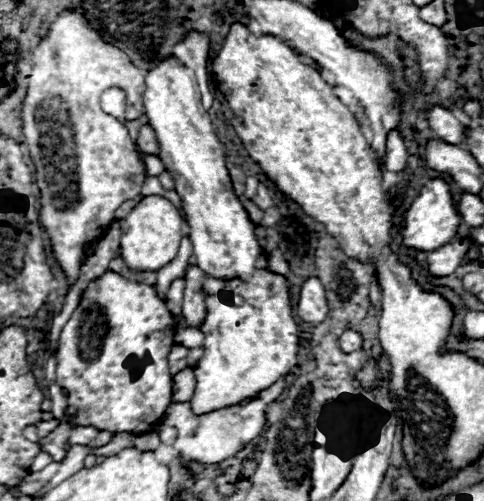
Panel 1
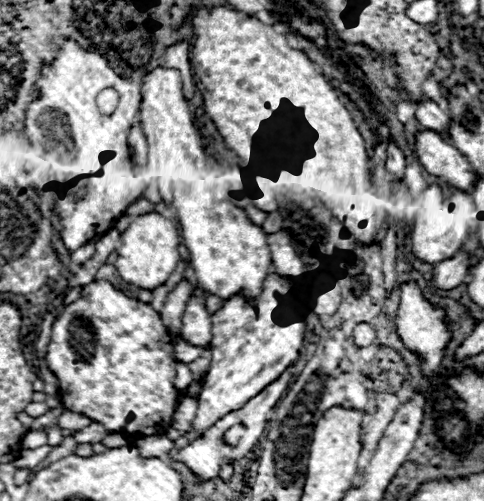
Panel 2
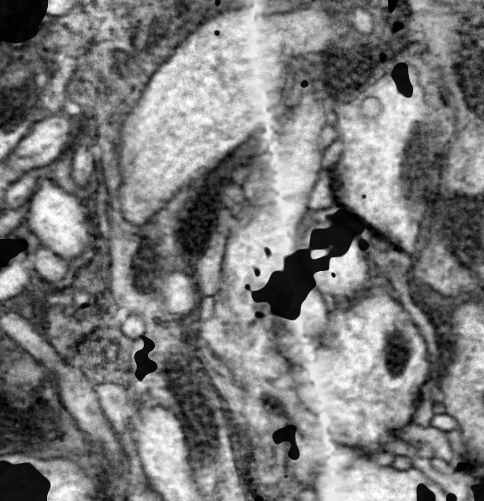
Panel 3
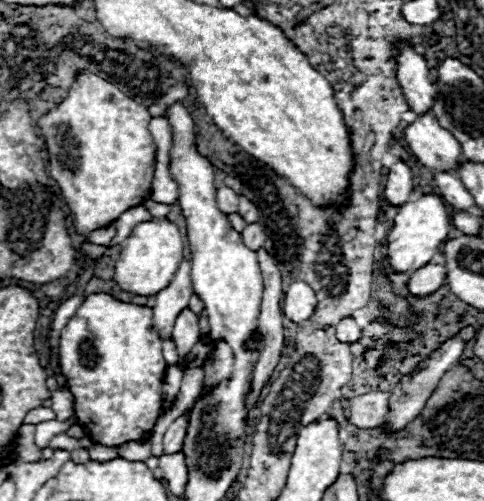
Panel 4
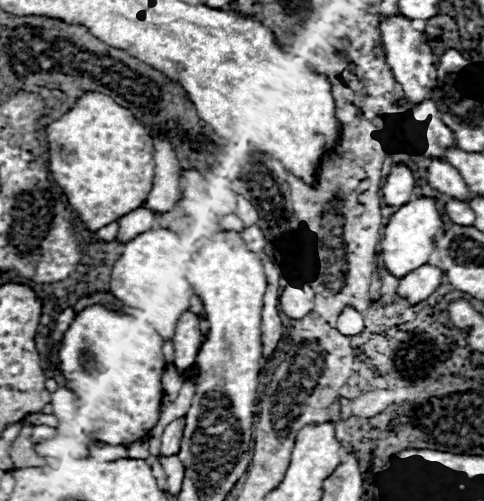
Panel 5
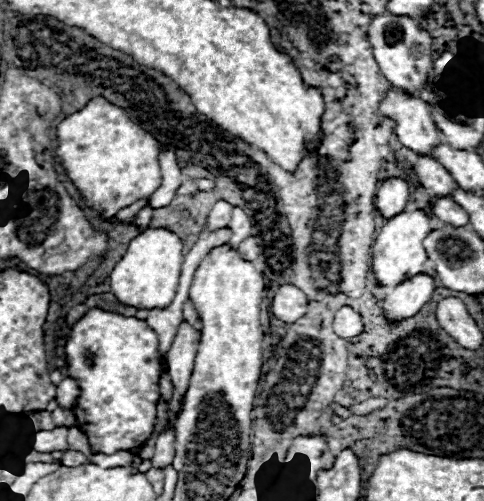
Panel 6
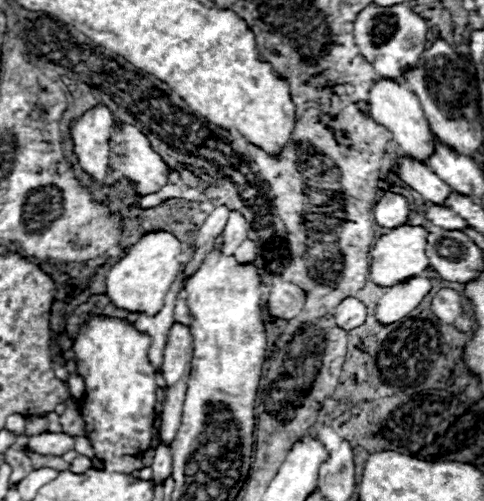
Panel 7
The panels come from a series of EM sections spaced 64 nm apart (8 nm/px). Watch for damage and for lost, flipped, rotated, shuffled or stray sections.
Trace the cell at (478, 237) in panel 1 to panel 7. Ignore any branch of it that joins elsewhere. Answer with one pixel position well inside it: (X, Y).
(442, 216)

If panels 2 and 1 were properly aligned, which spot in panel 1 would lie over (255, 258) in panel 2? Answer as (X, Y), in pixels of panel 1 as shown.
(248, 257)

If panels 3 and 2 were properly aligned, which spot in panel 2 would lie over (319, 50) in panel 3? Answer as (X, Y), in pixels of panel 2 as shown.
(158, 38)

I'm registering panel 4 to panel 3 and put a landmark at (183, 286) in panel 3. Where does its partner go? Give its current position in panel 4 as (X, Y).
(299, 293)

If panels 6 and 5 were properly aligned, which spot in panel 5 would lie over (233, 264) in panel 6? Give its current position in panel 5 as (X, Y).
(235, 259)

